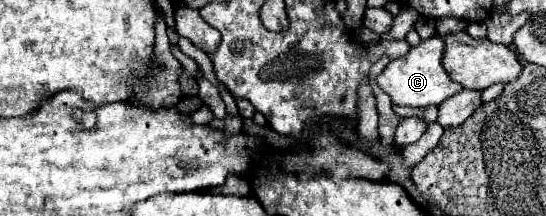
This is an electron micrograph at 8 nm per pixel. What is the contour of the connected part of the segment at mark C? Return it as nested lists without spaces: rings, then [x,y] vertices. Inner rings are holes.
[[[432,36],[428,40],[422,40],[416,48],[410,48],[410,52],[404,58],[390,62],[376,82],[392,98],[392,104],[412,108],[440,106],[444,100],[452,98],[452,94],[458,94],[462,90],[462,86],[456,84],[444,70],[442,58],[444,58],[444,40],[440,36]]]

